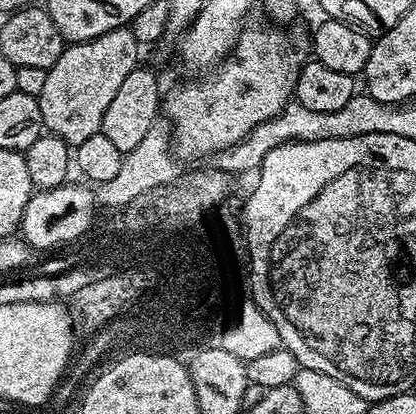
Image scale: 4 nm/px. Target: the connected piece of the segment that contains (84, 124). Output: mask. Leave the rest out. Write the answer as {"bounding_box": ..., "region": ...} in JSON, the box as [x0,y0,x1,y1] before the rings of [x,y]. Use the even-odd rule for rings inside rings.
{"bounding_box":[36,27,139,147],"region":[[[129,27],[107,31],[107,35],[99,35],[90,41],[66,44],[63,55],[45,70],[47,79],[43,91],[36,97],[46,130],[70,147],[99,133],[111,99],[115,99],[123,79],[138,68],[137,51],[139,44]]]}

